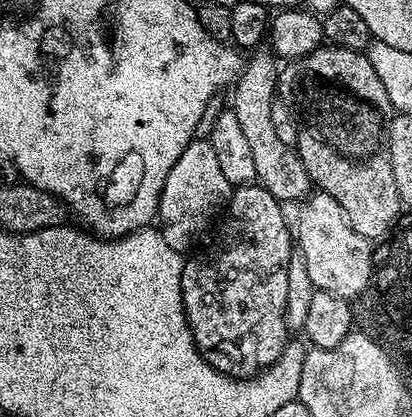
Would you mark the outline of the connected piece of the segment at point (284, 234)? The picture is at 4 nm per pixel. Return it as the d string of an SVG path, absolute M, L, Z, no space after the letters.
M258 182L236 187L232 191L231 198L225 207L225 215L227 214L227 217L224 218L223 225L220 226L219 233L215 236L215 241L204 252L199 252L196 256L188 255L184 259L183 273L181 274L181 298L183 299L183 312L187 316L191 333L195 339L195 347L217 371L223 372L227 376L240 378L257 376L264 368L277 363L279 356L283 353L284 348L287 347L289 329L286 324L286 295L288 293L288 271L293 247L293 232L289 224L287 228L287 220L283 217L283 208L284 205L281 201L273 198L273 194L269 194L269 190L265 190L262 184Z

